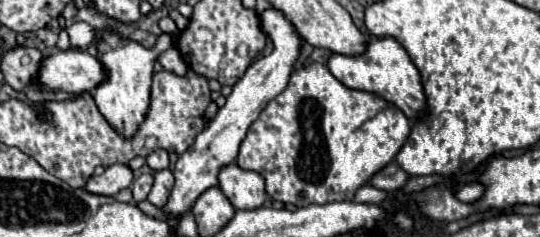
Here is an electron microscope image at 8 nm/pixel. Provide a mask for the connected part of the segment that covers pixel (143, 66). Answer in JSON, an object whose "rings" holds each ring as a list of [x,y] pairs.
{"rings":[[[103,30],[97,34],[95,40],[99,62],[105,68],[105,80],[95,88],[93,98],[97,102],[99,112],[105,120],[125,138],[135,134],[139,122],[143,122],[147,108],[149,108],[149,90],[151,90],[151,76],[153,64],[157,57],[172,46],[171,35],[163,33],[159,36],[153,48],[145,48],[135,40],[127,40],[111,30]]]}

